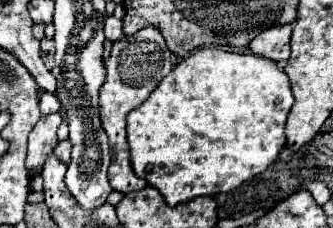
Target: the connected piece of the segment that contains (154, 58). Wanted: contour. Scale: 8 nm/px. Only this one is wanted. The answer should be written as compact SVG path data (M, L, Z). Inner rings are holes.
M148 26L138 30L134 36L124 36L122 40L114 42L110 58L104 62L106 64L106 82L100 88L100 120L102 128L108 134L110 140L110 150L112 150L112 164L108 168L108 180L110 186L122 194L136 192L148 186L146 180L138 178L132 170L130 164L130 150L128 150L128 140L126 140L126 116L144 104L150 96L150 92L170 74L174 68L172 54L162 38L162 34Z

